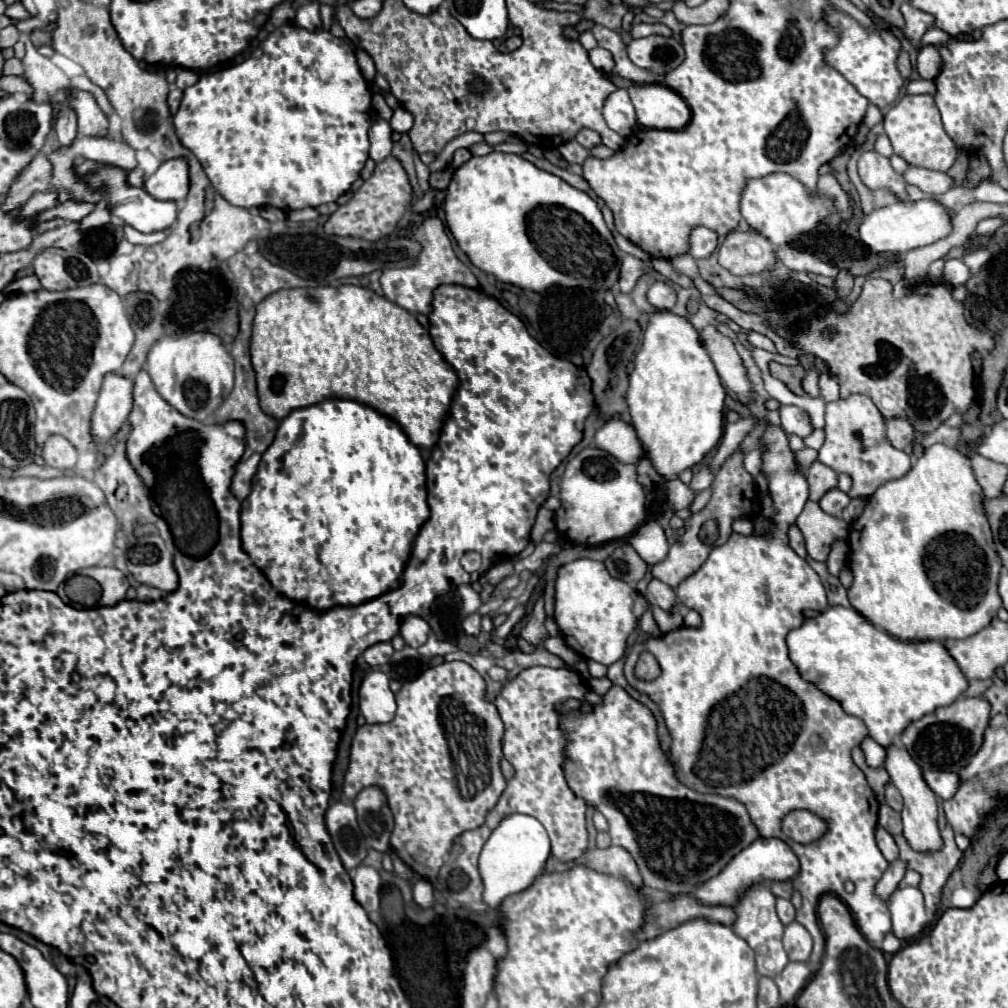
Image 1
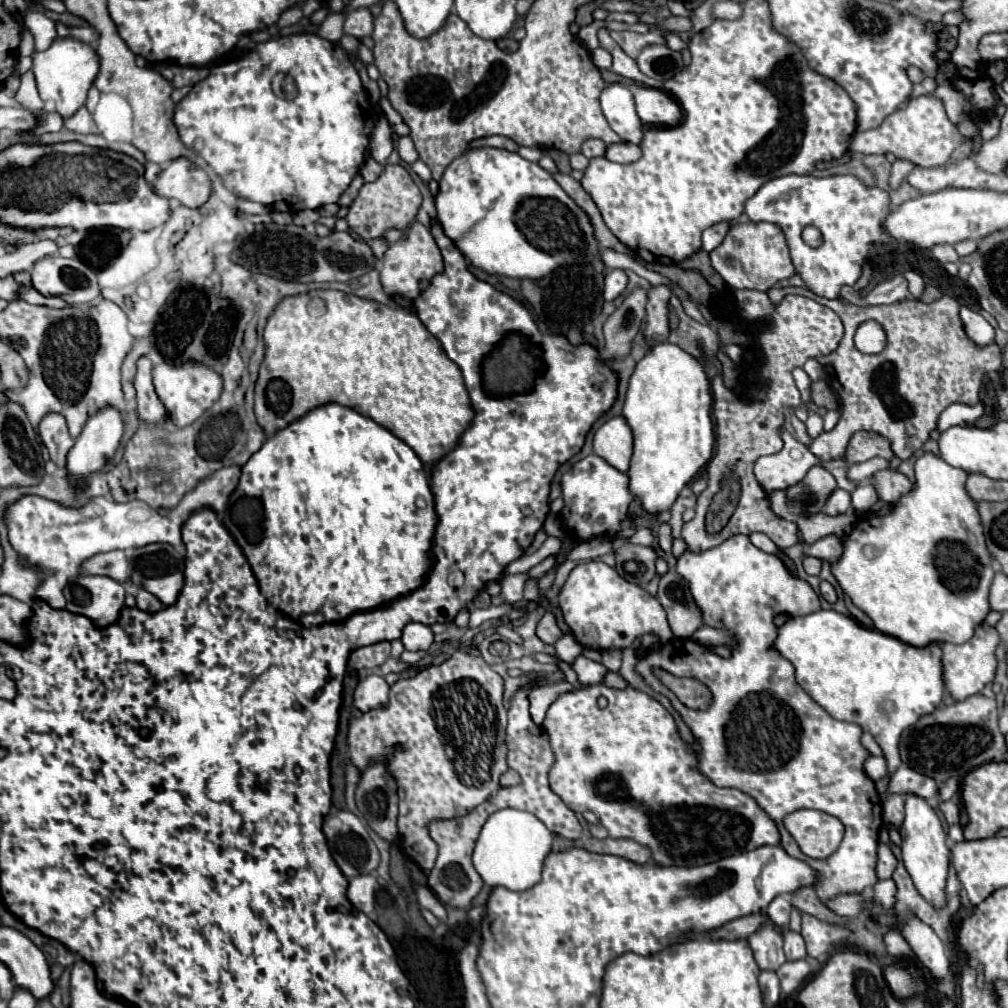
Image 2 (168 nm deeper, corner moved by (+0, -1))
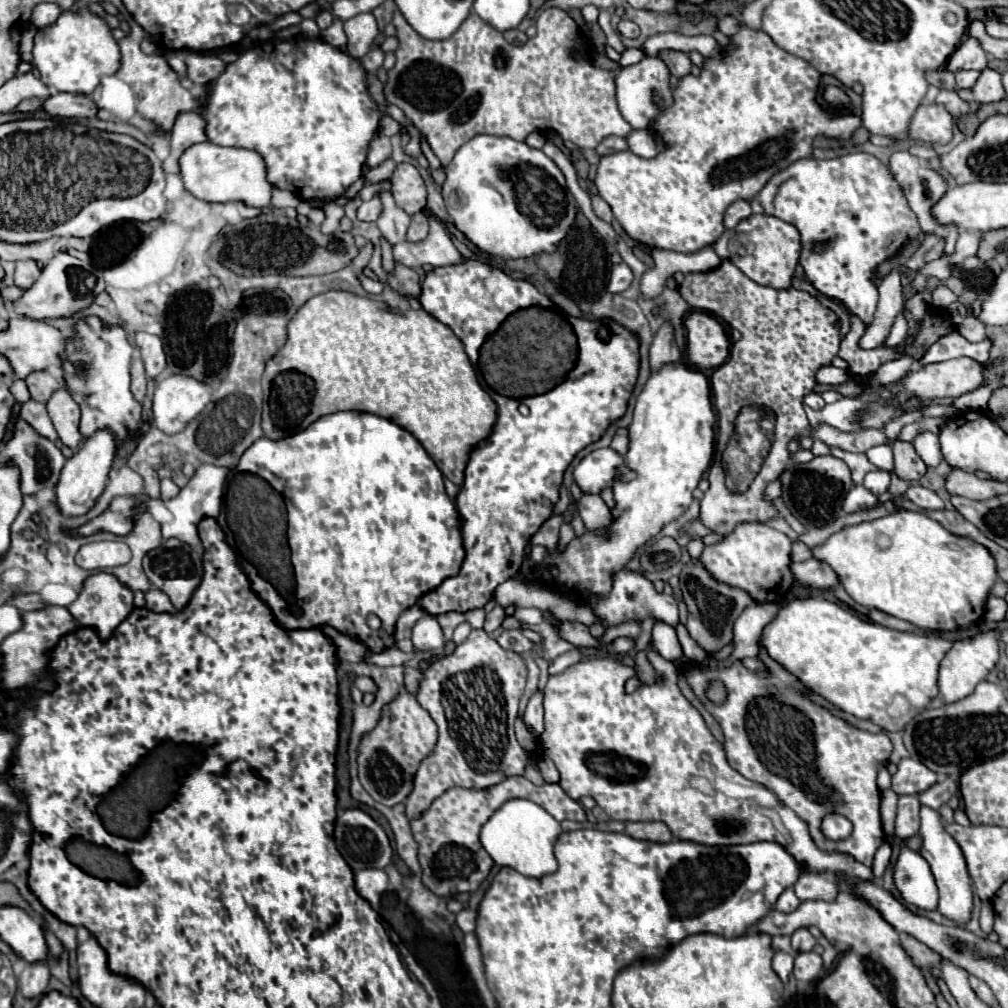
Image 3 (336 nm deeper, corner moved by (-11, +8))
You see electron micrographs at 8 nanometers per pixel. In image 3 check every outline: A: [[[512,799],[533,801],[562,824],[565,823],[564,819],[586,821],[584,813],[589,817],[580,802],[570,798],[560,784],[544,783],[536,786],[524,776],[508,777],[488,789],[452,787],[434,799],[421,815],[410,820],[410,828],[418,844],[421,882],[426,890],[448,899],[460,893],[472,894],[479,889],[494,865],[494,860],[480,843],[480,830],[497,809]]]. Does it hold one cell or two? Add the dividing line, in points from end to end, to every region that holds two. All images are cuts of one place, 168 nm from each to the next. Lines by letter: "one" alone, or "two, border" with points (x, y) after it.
A: one

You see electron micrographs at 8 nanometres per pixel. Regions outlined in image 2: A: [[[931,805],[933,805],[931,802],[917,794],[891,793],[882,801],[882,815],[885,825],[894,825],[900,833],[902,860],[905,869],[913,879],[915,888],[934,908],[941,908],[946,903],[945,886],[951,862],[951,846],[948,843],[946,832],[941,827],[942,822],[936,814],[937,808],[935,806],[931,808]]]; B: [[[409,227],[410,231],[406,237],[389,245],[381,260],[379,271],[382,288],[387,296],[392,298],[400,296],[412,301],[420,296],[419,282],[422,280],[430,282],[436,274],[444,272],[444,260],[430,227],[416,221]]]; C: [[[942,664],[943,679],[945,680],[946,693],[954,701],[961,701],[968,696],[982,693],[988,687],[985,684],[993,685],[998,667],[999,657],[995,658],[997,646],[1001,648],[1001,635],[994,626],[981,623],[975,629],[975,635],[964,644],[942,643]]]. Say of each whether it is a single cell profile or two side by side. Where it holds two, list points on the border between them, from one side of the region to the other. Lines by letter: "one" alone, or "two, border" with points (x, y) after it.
A: two, border (904, 795), (904, 815), (898, 829)
B: one
C: one

